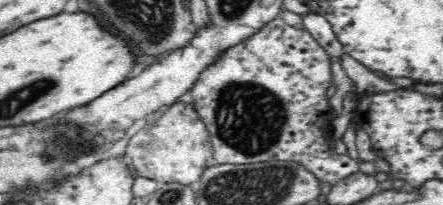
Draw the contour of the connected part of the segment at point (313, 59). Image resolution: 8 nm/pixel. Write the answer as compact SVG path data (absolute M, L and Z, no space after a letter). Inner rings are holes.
M273 18L269 24L265 24L265 28L261 28L255 36L247 38L243 44L239 44L237 48L233 50L227 50L221 60L217 60L217 64L213 64L211 68L207 68L197 84L191 88L191 96L193 96L193 112L199 116L199 120L207 126L209 130L209 138L211 138L211 146L213 146L213 156L215 156L215 162L219 166L225 166L225 164L263 164L263 162L271 162L271 160L283 160L283 162L297 162L301 164L301 168L305 168L319 184L339 184L341 180L347 180L351 176L355 176L359 172L359 160L351 160L349 156L343 156L343 154L337 154L335 152L335 142L337 138L333 134L329 134L329 126L331 126L331 120L335 116L329 100L327 100L327 88L331 86L333 82L333 74L331 74L331 54L315 40L315 36L311 32L307 32L305 28L293 28L289 24L285 24L281 18Z

